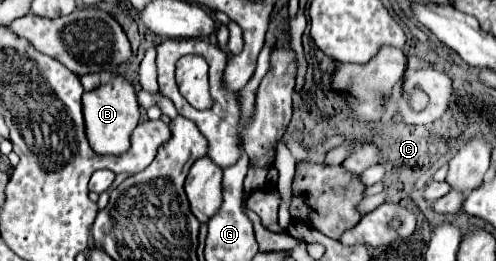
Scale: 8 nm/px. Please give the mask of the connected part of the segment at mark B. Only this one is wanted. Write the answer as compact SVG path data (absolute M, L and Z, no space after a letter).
M113 73L109 83L99 85L93 91L83 93L83 117L85 117L85 129L87 139L93 147L93 151L101 155L121 155L129 149L129 135L139 123L139 103L133 83L129 83L123 75Z

